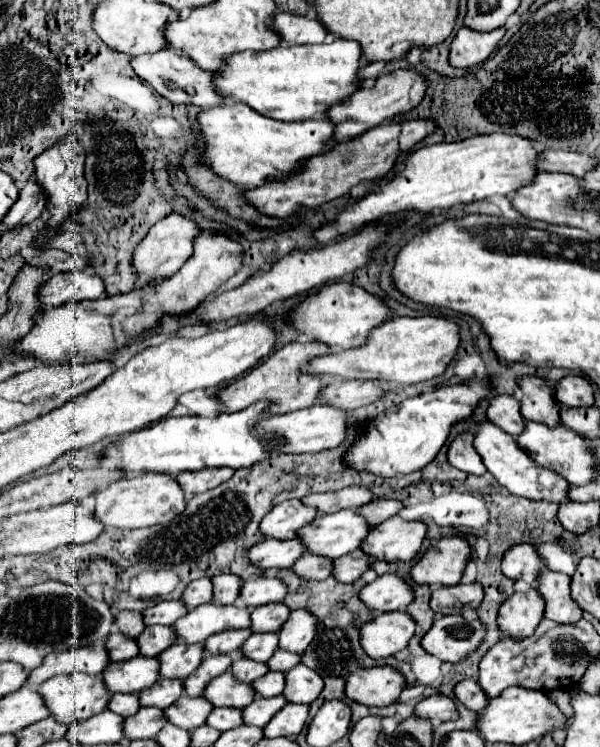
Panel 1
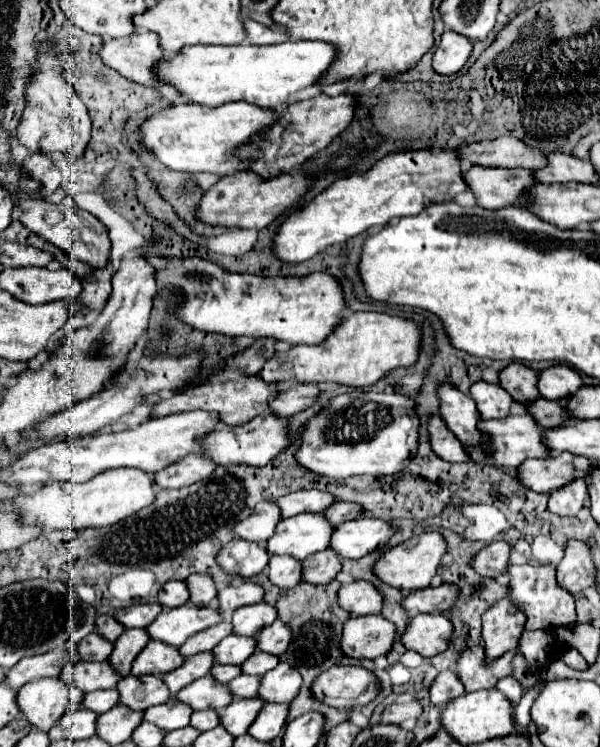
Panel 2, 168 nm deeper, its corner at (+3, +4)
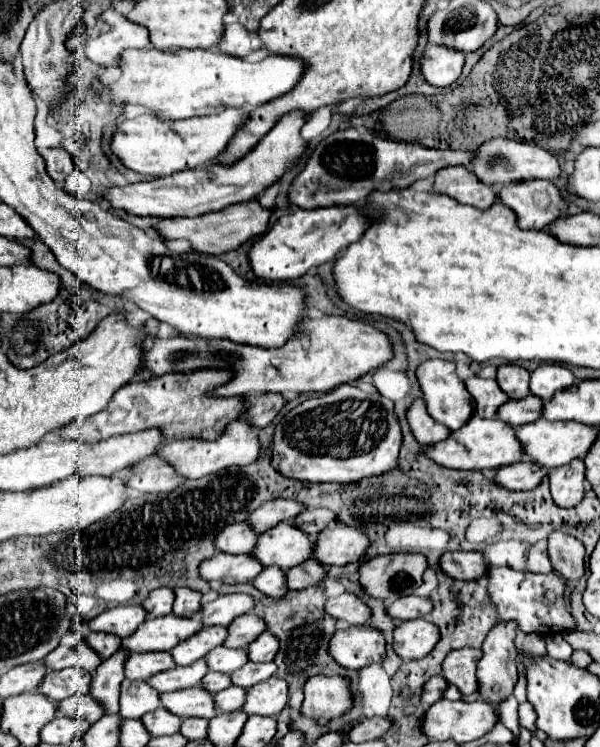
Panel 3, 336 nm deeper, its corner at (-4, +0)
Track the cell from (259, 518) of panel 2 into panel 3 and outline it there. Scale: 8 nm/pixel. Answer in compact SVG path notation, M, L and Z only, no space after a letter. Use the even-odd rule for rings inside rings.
M233 523L221 529L221 533L215 537L213 545L221 553L229 555L239 555L239 553L249 553L253 549L253 541L257 541L257 533L249 529L245 523Z

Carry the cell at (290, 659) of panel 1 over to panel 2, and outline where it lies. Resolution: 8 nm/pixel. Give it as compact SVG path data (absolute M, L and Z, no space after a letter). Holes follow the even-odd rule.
M258 651L258 653L254 653L254 657L250 657L250 661L244 661L242 663L242 669L244 669L244 673L248 673L248 675L258 675L258 677L262 677L264 673L268 673L270 669L274 669L276 665L278 665L278 657L274 657L274 655L270 655L270 653L264 653L264 651Z

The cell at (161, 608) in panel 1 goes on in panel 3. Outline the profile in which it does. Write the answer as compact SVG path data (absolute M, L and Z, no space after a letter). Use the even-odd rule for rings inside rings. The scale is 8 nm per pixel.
M115 607L93 617L87 627L91 631L129 637L129 633L133 633L141 625L141 621L145 621L145 611L141 607Z

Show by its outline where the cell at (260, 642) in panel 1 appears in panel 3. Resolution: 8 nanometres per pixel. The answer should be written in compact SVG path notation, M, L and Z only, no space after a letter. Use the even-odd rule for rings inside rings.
M219 645L217 649L211 649L203 659L207 661L207 667L211 671L219 671L227 675L247 663L245 649L225 649L223 645Z

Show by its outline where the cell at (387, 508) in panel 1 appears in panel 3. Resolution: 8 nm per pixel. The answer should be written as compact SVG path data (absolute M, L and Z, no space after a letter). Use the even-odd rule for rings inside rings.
M307 509L295 517L295 525L311 537L315 537L321 529L325 529L325 525L333 525L333 523L337 523L337 519L329 509Z

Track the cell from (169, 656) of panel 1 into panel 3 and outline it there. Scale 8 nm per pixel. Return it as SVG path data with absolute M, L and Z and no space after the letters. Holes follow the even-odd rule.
M131 653L125 659L125 677L127 679L149 679L155 673L173 669L173 657L169 653Z

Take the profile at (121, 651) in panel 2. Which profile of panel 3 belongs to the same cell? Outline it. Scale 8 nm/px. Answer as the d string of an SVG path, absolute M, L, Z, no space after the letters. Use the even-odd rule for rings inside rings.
M119 649L113 657L103 661L93 673L93 679L89 685L89 695L97 703L103 705L107 715L119 713L119 687L121 687L121 681L125 679L123 663L125 663L127 655L129 653Z

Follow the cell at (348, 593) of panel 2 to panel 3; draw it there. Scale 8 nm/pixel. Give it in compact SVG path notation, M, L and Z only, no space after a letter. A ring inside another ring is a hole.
M343 593L339 597L329 599L325 603L325 611L337 621L347 621L349 625L357 625L357 627L367 625L371 619L369 607L351 593Z

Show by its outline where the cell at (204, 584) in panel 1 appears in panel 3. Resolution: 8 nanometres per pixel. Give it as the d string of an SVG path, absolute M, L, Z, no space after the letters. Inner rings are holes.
M159 587L149 593L149 597L141 603L147 611L147 617L163 617L171 613L173 607L173 591L169 587Z

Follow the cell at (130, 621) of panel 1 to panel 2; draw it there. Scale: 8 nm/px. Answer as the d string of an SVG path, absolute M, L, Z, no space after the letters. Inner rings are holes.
M100 615L96 619L96 627L98 627L98 633L108 641L116 641L124 633L122 623L114 615Z

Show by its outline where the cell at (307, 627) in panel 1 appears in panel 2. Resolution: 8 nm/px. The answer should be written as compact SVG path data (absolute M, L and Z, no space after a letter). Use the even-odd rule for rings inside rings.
M276 619L268 629L262 629L262 633L258 635L258 651L266 653L282 655L288 651L290 643L292 643L292 631L280 619Z

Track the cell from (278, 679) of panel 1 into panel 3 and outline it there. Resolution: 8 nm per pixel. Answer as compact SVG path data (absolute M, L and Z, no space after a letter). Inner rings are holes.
M231 685L229 689L217 693L213 697L215 701L215 709L217 713L231 713L231 711L237 711L241 707L241 701L245 701L245 689L239 689L235 685Z

